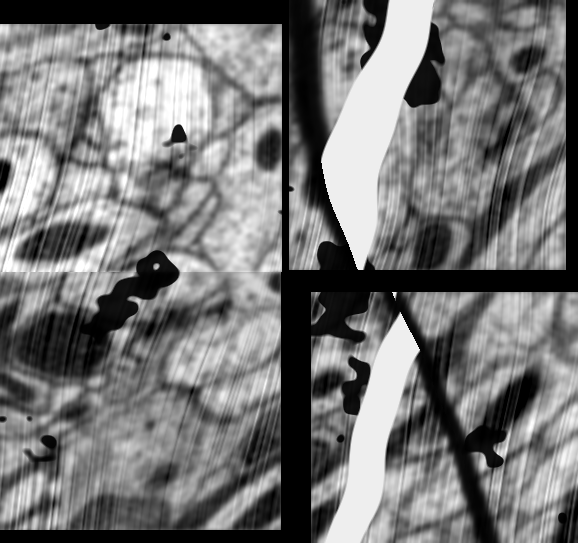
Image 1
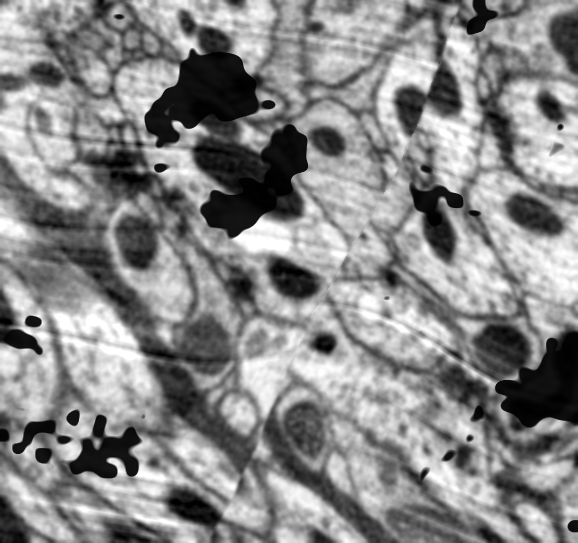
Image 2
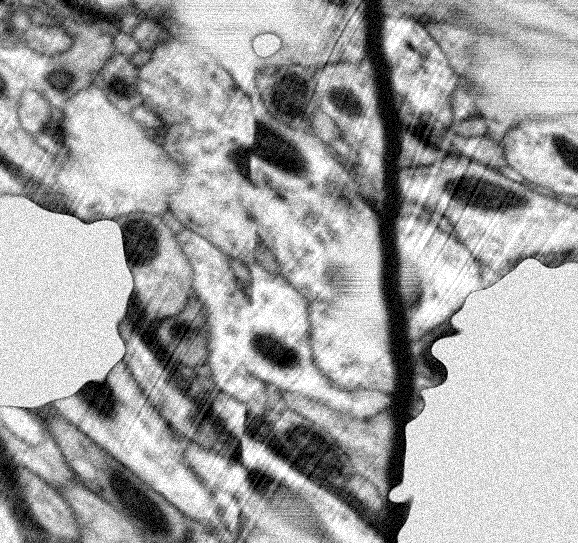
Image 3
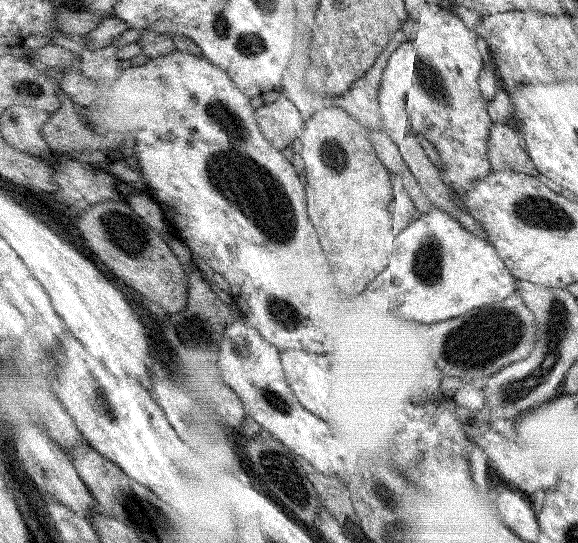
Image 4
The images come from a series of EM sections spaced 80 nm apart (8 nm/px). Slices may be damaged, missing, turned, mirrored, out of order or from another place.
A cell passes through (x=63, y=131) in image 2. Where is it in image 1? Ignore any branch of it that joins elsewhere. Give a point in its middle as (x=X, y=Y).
(x=538, y=95)

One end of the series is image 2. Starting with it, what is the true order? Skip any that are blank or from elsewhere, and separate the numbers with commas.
2, 4, 1, 3

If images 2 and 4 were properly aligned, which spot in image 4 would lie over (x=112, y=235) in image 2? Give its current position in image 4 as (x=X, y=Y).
(x=96, y=220)

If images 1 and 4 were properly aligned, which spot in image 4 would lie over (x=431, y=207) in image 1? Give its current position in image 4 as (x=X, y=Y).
(x=122, y=199)

